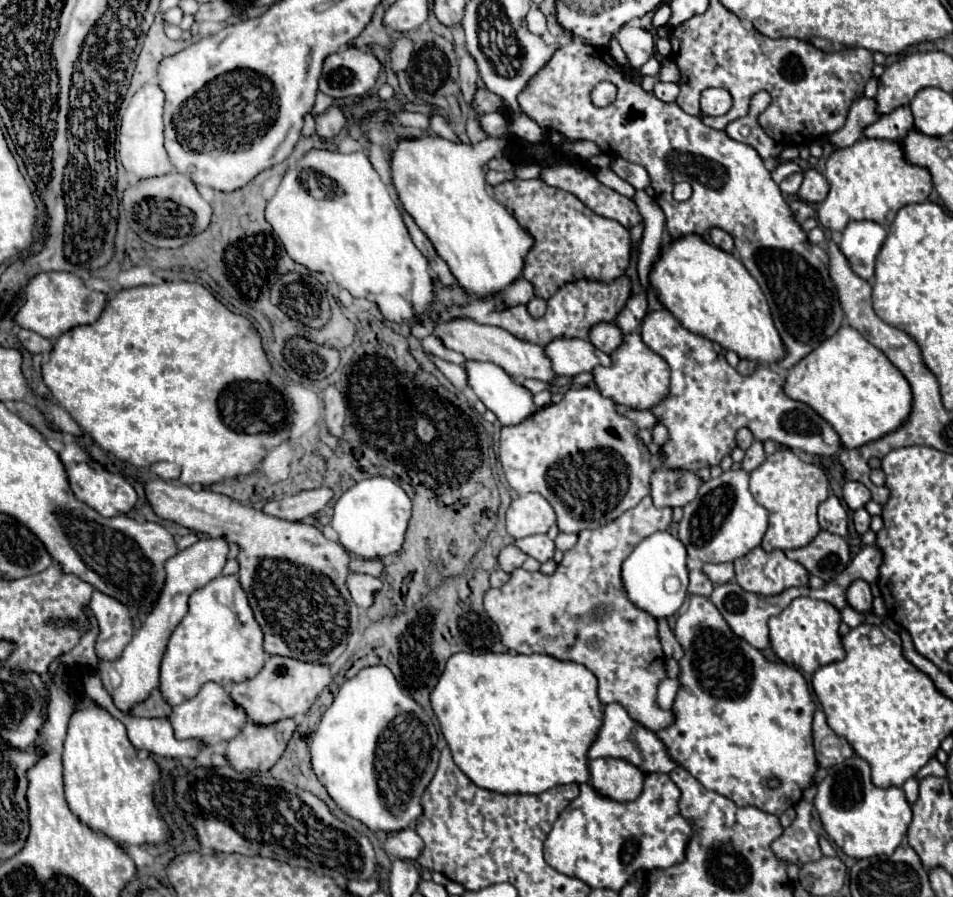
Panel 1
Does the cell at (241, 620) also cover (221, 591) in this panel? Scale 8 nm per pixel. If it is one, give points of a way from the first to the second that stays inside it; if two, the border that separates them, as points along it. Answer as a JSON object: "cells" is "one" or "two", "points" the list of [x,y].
{"cells":"one","points":[[238,590]]}

